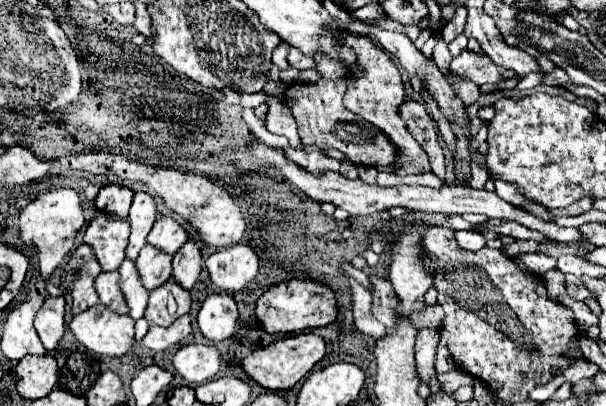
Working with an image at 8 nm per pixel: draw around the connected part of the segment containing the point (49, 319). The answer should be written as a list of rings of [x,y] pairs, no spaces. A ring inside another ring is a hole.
[[[48,296],[36,314],[34,328],[46,350],[54,350],[64,334],[64,298]]]

